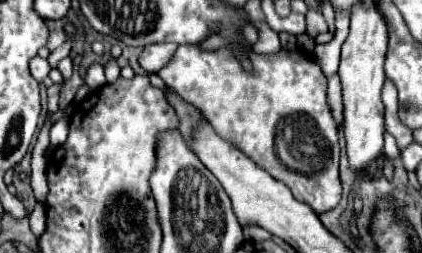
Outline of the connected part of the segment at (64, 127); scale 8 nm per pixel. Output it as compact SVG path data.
M58 120L50 130L50 144L60 146L68 134L68 120Z

